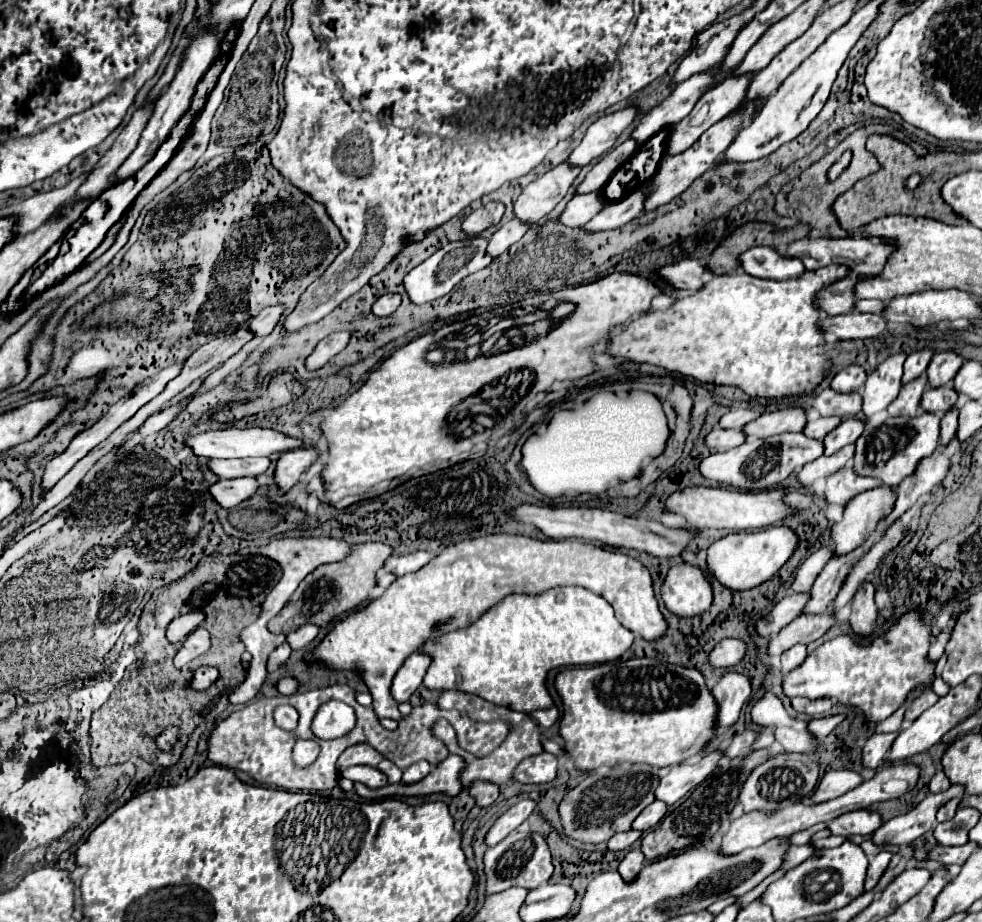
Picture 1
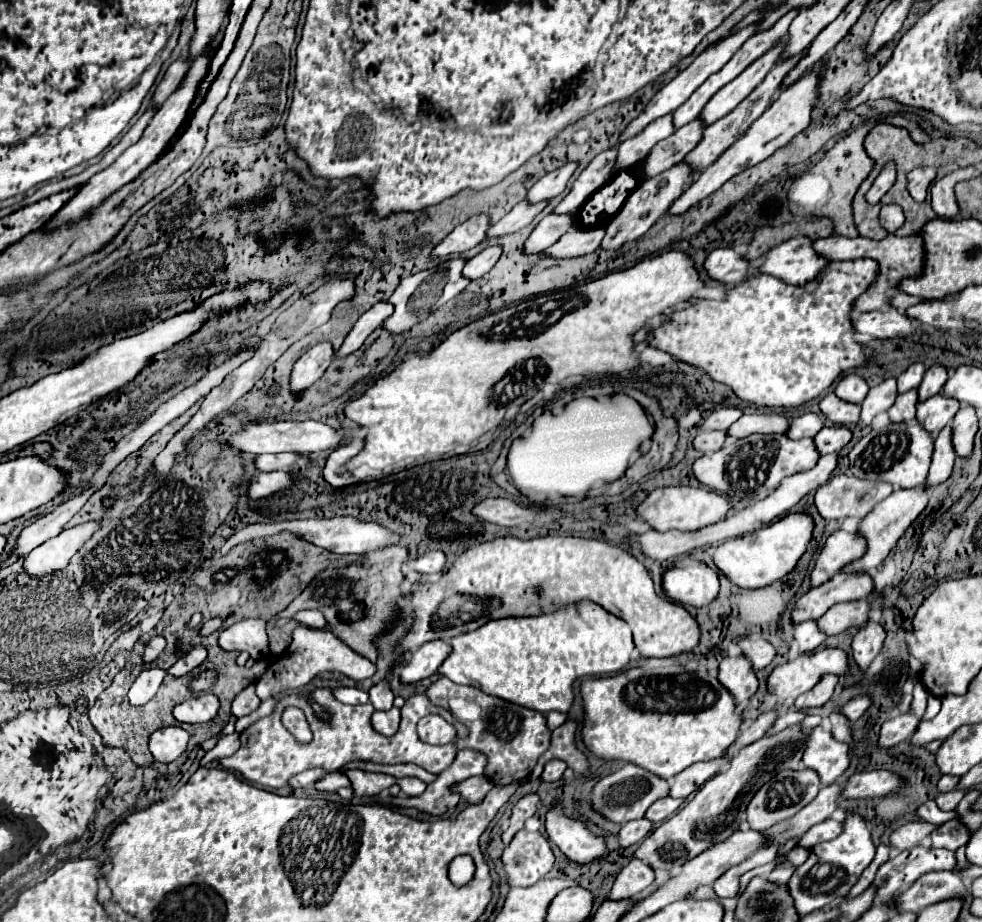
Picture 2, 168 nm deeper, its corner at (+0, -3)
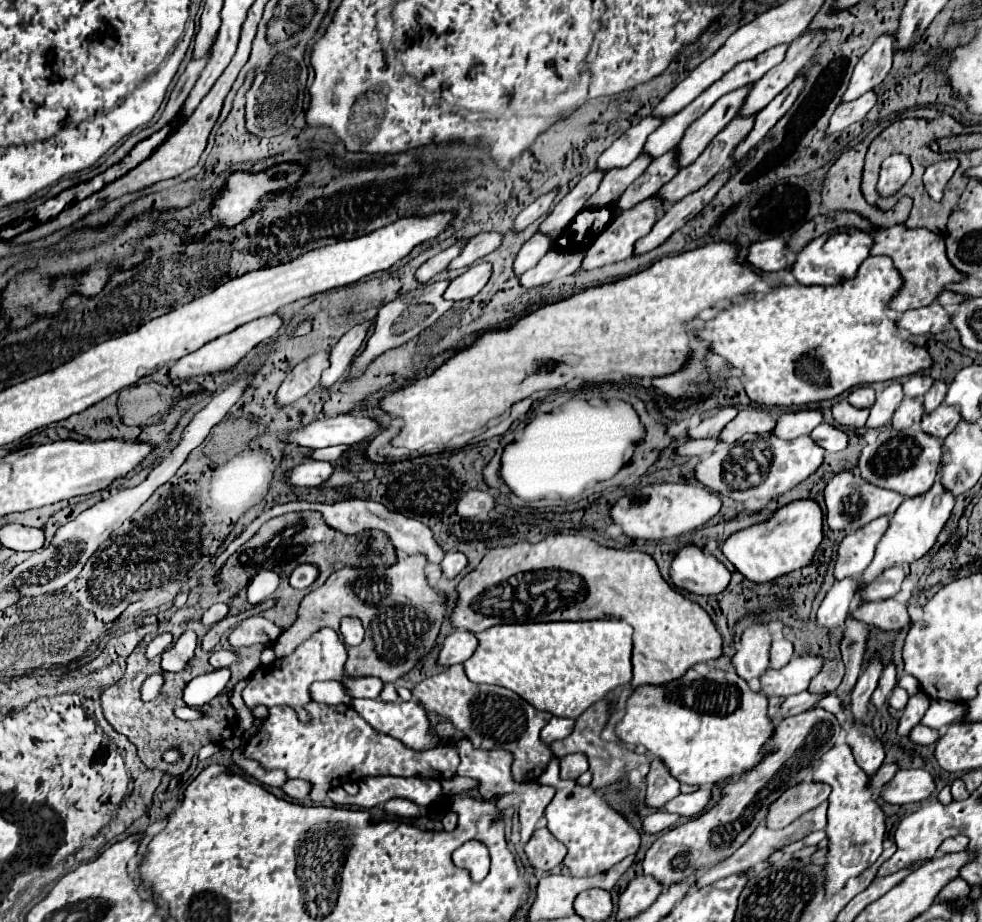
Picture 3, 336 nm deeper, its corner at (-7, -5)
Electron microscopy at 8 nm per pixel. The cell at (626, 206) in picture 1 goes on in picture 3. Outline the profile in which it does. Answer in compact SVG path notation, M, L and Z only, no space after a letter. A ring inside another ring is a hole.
M551 249L535 267L531 267L519 277L519 285L523 285L525 289L535 289L551 283L553 279L573 275L575 271L579 271L581 259L583 259L583 253L579 251L567 253L567 251Z

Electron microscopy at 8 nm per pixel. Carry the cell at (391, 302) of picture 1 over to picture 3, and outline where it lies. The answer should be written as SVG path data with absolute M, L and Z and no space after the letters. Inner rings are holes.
M361 323L361 325L355 325L353 329L349 329L329 351L329 367L323 371L321 375L321 381L319 381L319 387L327 389L331 387L333 383L339 381L339 377L347 371L351 359L355 357L355 353L359 351L361 343L365 341L367 337L367 327L371 323Z

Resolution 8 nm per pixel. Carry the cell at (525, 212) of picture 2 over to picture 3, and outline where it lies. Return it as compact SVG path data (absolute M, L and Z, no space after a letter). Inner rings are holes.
M481 233L477 237L471 237L465 243L463 251L447 265L447 271L451 271L451 269L463 269L463 267L473 265L477 259L481 259L481 257L489 255L491 251L495 251L495 247L499 247L501 239L503 237L499 233Z

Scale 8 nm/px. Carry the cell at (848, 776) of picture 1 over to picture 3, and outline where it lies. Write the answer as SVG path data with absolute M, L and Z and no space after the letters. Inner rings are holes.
M901 769L897 775L885 785L881 797L887 803L905 805L929 799L935 791L935 781L925 769Z

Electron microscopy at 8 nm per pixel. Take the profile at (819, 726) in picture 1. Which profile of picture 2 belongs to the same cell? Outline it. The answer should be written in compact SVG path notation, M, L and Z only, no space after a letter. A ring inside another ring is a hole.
M856 697L852 701L848 701L840 713L844 713L844 717L848 717L848 723L854 723L866 709L870 707L870 699L868 697Z

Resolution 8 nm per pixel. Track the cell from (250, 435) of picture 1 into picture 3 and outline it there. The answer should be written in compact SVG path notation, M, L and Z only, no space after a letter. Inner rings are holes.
M337 415L331 419L321 419L321 421L313 421L309 423L305 429L295 429L291 431L289 437L285 437L287 443L293 445L301 445L301 447L311 447L311 449L319 449L319 447L329 447L329 445L355 445L361 443L365 439L369 439L371 435L375 435L379 431L379 423L371 417L365 415Z

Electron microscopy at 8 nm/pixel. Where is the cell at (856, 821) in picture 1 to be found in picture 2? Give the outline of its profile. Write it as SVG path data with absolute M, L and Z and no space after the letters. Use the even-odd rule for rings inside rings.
M828 819L828 821L816 823L816 825L812 825L812 827L802 835L800 847L810 849L812 845L818 845L818 843L822 843L822 841L830 841L832 837L838 837L838 835L840 835L840 829L844 829L844 823L842 823L842 821Z

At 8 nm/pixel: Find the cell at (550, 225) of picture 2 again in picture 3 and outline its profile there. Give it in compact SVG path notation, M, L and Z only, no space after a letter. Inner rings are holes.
M535 233L519 249L519 253L517 253L515 261L513 261L513 273L515 275L521 275L523 271L535 267L535 263L547 253L547 249L551 249L551 245L553 245L551 237L547 237L543 233Z

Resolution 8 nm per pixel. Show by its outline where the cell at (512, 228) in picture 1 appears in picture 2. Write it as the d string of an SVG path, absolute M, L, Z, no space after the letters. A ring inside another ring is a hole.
M490 245L490 247L486 247L484 251L480 251L476 257L472 257L472 259L466 263L464 275L466 275L468 279L478 279L478 277L482 277L484 273L488 273L488 271L496 265L496 261L500 259L500 255L502 255L502 245Z

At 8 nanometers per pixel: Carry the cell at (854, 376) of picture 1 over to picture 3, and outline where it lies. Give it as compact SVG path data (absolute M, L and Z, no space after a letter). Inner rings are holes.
M861 385L861 387L857 387L857 389L853 389L849 393L847 401L857 409L869 409L873 405L873 401L875 401L875 391L869 385Z

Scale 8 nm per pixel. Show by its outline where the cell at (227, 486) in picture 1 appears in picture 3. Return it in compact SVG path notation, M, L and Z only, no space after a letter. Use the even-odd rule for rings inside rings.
M309 461L293 467L285 477L295 487L317 487L327 481L333 473L333 463L329 461Z

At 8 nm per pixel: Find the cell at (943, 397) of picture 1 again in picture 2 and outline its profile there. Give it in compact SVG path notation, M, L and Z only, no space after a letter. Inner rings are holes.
M942 393L926 399L926 401L920 401L916 405L918 409L918 421L924 425L926 431L930 431L932 437L936 437L940 433L940 429L952 421L952 417L956 415L958 411L958 401L956 399L950 399L950 397L944 397Z

